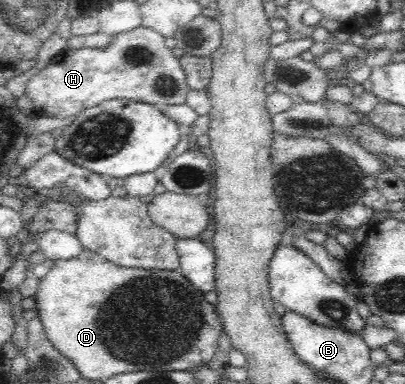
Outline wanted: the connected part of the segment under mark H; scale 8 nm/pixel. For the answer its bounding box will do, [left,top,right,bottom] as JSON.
[25,25,189,122]

